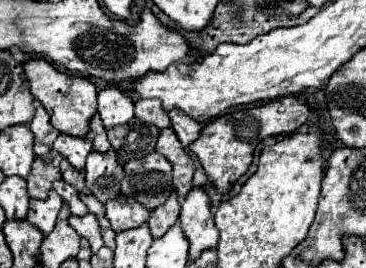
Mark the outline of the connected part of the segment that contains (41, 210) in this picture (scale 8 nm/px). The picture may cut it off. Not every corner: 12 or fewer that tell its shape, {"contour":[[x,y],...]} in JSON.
{"contour":[[62,198],[30,200],[26,220],[42,234],[54,230]]}

